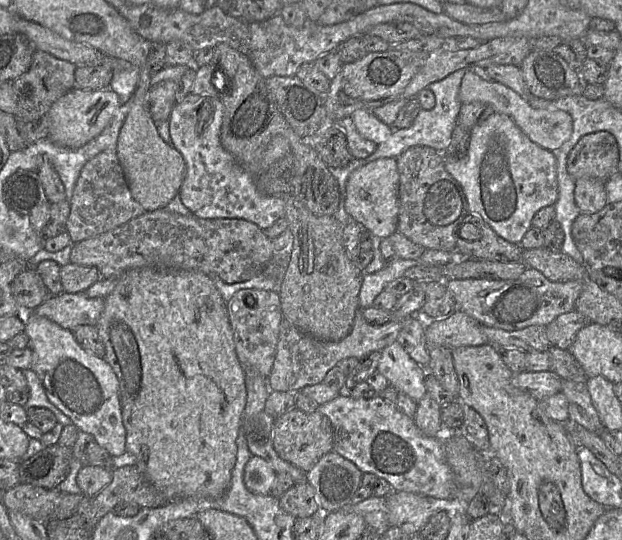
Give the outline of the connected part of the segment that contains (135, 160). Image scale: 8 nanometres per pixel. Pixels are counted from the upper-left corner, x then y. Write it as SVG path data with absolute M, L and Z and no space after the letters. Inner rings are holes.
M148 66L140 69L131 109L120 129L116 148L131 194L146 211L166 207L179 194L187 172L183 156L174 145L169 145L161 138L150 115L147 93L153 74Z

